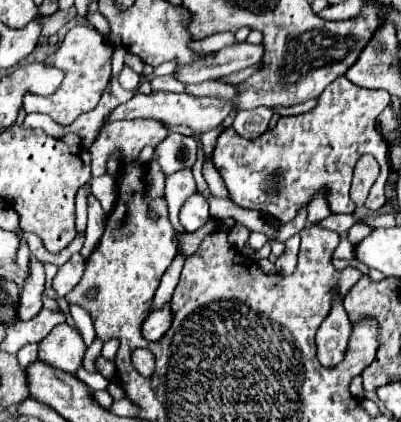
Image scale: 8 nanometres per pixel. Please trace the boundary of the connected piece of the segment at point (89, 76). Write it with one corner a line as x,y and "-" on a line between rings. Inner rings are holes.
93,27
71,29
65,35
61,47
43,61
65,73
61,87
51,97
35,97
33,93
25,93
23,109
27,113
31,113
31,111
47,113
53,121
57,121
61,125
71,125
79,115
97,107
97,103
111,79
111,53
113,53
111,43
107,43

